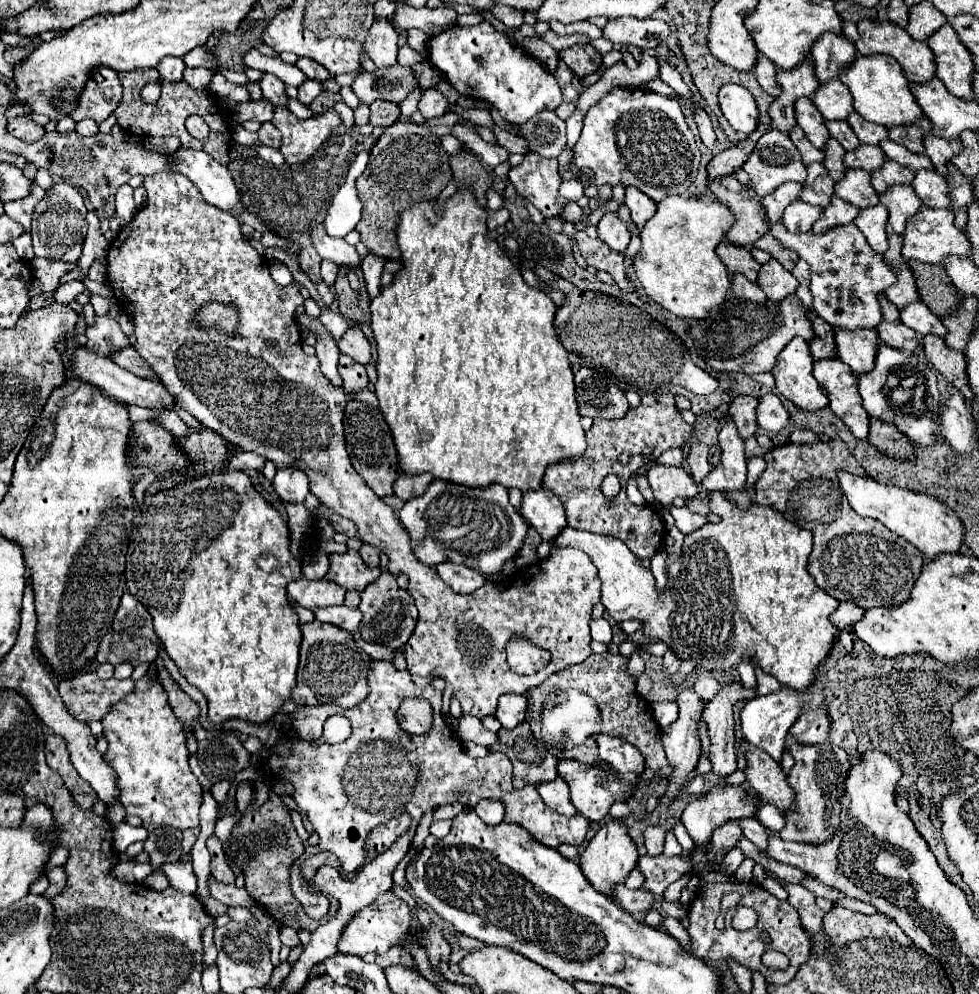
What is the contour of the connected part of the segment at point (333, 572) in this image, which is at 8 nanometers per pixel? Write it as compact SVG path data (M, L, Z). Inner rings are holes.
M349 549L343 555L333 553L331 555L331 569L325 575L327 581L333 581L337 585L341 585L347 591L363 591L369 583L373 583L377 579L377 575L381 575L379 567L369 567L363 563L361 555L353 549Z

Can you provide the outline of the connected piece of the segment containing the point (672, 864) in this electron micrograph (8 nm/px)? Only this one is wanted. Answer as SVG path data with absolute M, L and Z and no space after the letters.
M641 855L637 861L637 871L645 877L643 887L653 895L663 895L663 891L677 881L683 873L691 871L691 863L681 857L667 855Z

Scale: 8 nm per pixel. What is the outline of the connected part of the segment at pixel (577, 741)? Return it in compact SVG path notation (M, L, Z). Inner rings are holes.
M605 651L601 655L589 655L579 665L565 667L565 671L551 675L545 683L525 693L529 699L529 713L525 721L529 723L533 737L539 743L545 743L547 751L559 761L577 759L577 763L597 765L605 771L611 771L611 767L599 759L593 735L603 733L633 743L645 757L645 771L639 775L633 789L645 791L653 779L669 779L673 767L665 759L665 751L661 747L661 727L653 719L649 703L637 693L627 665L629 657Z

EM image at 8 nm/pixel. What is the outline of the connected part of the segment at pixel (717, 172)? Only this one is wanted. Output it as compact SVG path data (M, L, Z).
M759 125L759 127L749 135L749 139L747 139L745 145L737 145L737 147L733 147L733 149L725 149L723 153L715 155L715 157L709 161L709 165L707 165L709 179L713 181L713 179L717 179L717 177L733 175L735 169L739 169L739 167L747 161L747 157L749 157L749 153L753 151L757 139L759 139L767 129L769 129L769 127Z

